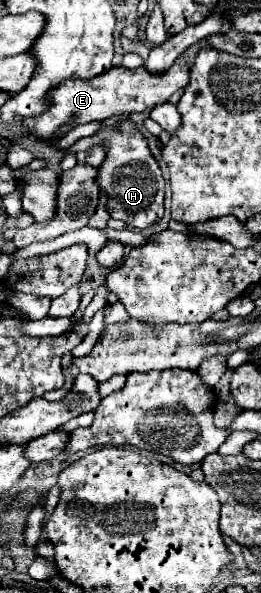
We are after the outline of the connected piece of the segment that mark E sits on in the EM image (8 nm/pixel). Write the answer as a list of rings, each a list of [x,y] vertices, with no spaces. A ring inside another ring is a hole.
[[[182,58],[174,62],[174,66],[164,76],[152,76],[146,68],[126,70],[126,68],[110,68],[108,72],[94,76],[92,80],[64,80],[56,88],[48,92],[48,110],[40,116],[22,118],[22,124],[40,140],[48,140],[56,136],[62,128],[76,128],[86,122],[104,120],[118,114],[132,112],[148,112],[156,104],[166,102],[178,88],[184,88],[188,82],[188,66]]]

